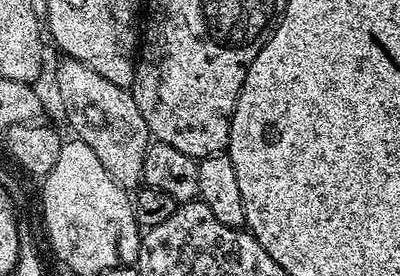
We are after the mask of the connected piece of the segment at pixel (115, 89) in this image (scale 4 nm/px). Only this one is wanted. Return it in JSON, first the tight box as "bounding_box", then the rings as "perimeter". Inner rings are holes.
{"bounding_box":[56,59,150,190],"perimeter":[[[61,59],[61,64],[56,68],[56,92],[60,95],[60,104],[68,115],[68,124],[73,128],[75,139],[86,142],[94,155],[100,159],[102,166],[106,166],[106,174],[118,182],[125,190],[136,190],[142,184],[142,162],[146,158],[146,150],[150,143],[150,133],[146,122],[138,110],[138,102],[134,102],[131,91],[122,86],[114,86],[107,78],[102,78],[98,70],[90,70],[77,60]]]}

